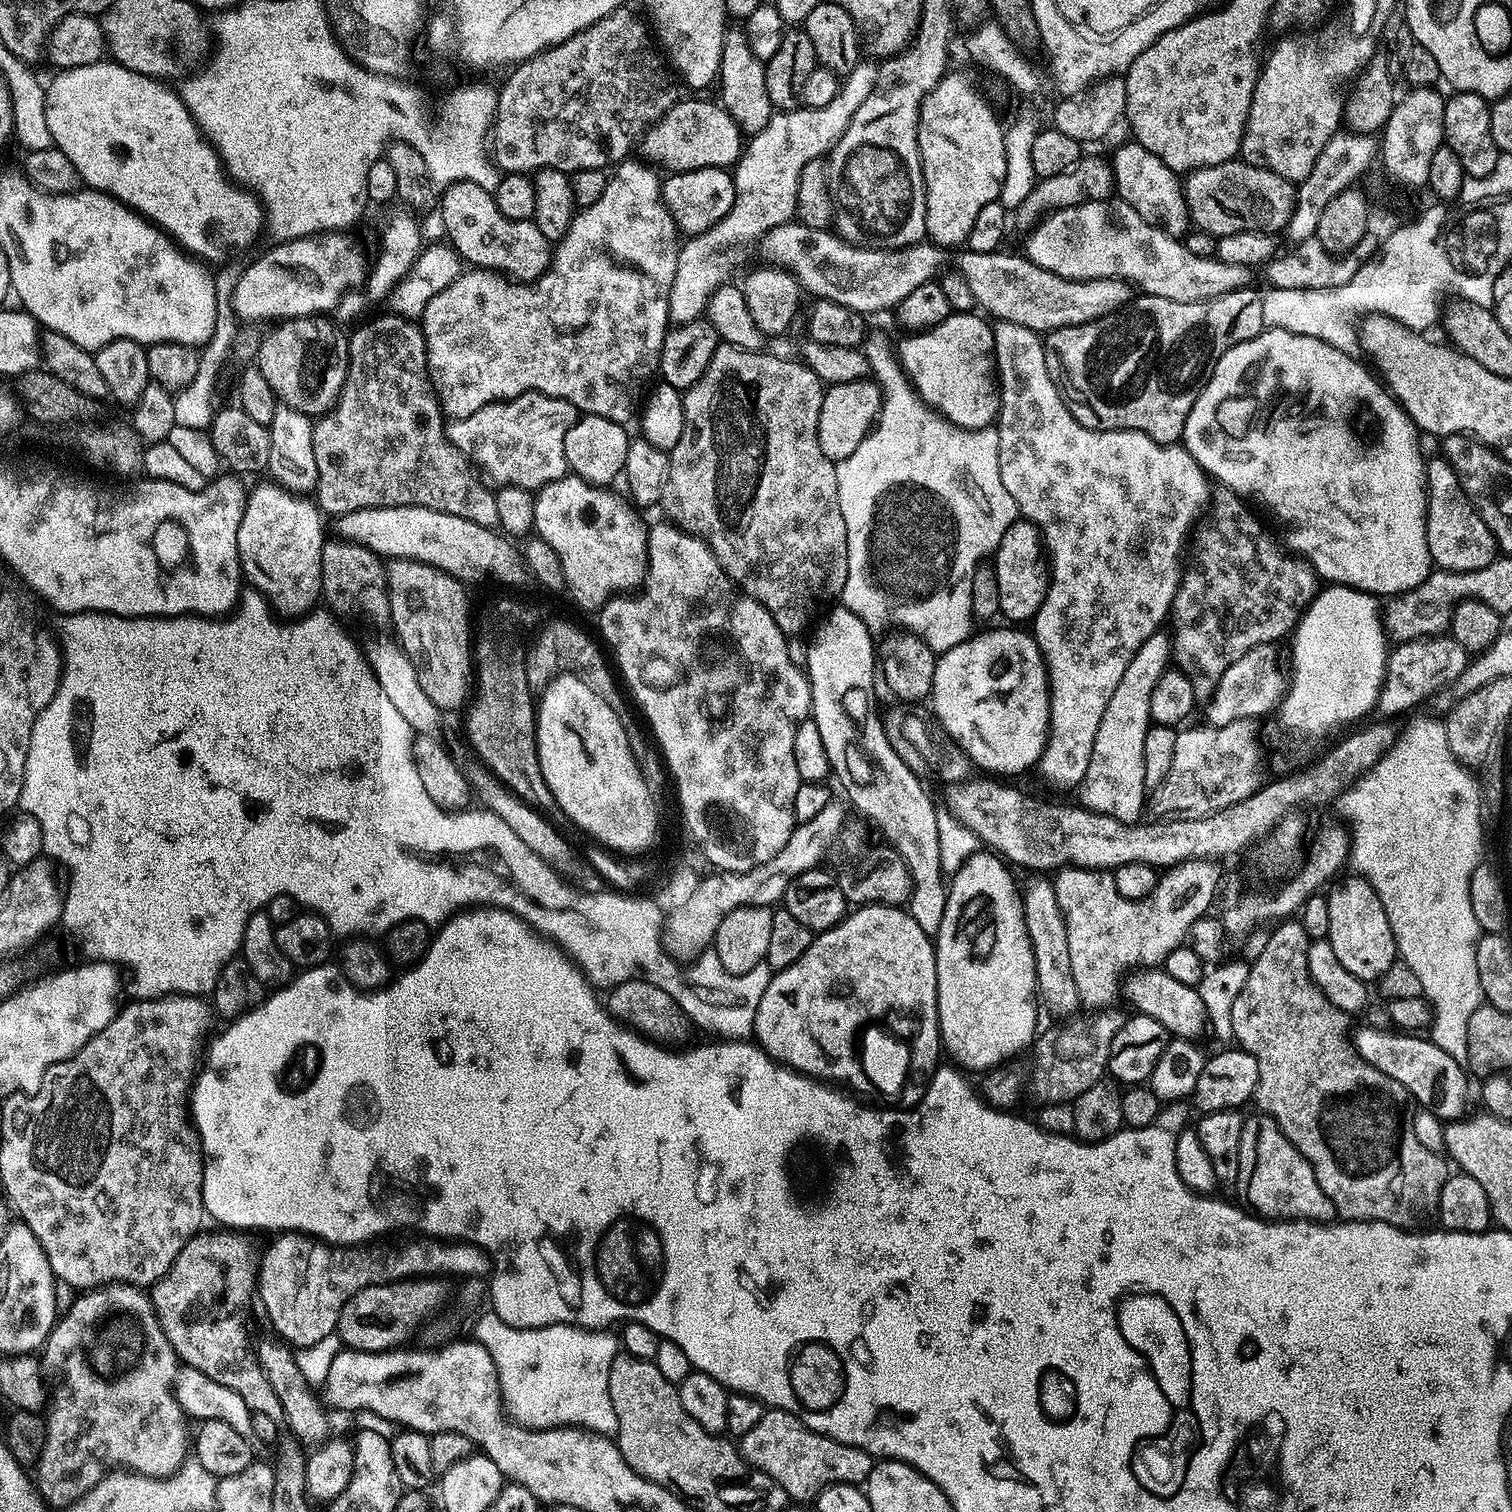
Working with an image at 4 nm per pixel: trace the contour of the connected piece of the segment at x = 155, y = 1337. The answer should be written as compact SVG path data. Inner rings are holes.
M105 1284L102 1288L93 1288L77 1295L69 1310L57 1319L52 1328L52 1333L48 1335L42 1349L42 1356L45 1356L43 1356L43 1359L45 1361L48 1359L50 1363L57 1364L60 1367L61 1374L64 1375L60 1380L60 1385L56 1388L56 1393L54 1391L51 1393L50 1403L46 1408L47 1428L44 1445L40 1450L39 1460L34 1465L36 1488L43 1496L45 1504L53 1509L67 1509L69 1504L74 1503L79 1496L84 1496L109 1470L115 1469L117 1466L127 1466L129 1469L141 1472L146 1476L169 1476L180 1467L186 1458L186 1440L188 1438L189 1441L190 1438L189 1421L176 1400L174 1386L171 1386L172 1379L175 1381L178 1376L178 1357L158 1322L156 1312L152 1309L151 1299L145 1293L143 1296L140 1292L143 1291L135 1284Z

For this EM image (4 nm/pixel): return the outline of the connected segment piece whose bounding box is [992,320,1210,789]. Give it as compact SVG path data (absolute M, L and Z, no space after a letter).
M1005 320L999 321L993 327L992 333L994 334L992 352L996 355L996 375L1000 394L1000 415L996 433L998 434L998 470L1002 474L1002 486L1006 486L1010 498L1014 498L1019 515L1025 520L1031 520L1040 529L1047 555L1050 557L1048 593L1030 624L1031 635L1036 637L1036 644L1040 647L1040 653L1044 659L1044 669L1048 671L1048 741L1044 747L1044 753L1040 755L1038 772L1044 775L1046 783L1053 784L1056 788L1075 789L1084 779L1086 766L1090 766L1090 754L1094 750L1094 734L1098 734L1098 725L1102 723L1102 713L1105 712L1119 680L1122 679L1126 666L1130 666L1130 658L1138 654L1138 646L1142 646L1146 638L1161 631L1160 623L1163 620L1165 623L1169 619L1172 599L1180 589L1182 577L1180 550L1183 546L1185 549L1190 529L1201 513L1202 507L1209 501L1210 480L1194 457L1179 443L1159 444L1154 442L1154 438L1141 432L1100 432L1097 428L1082 426L1082 422L1078 422L1074 414L1070 414L1066 402L1062 402L1046 370L1044 342L1038 333L1026 326L1018 326L1014 322Z

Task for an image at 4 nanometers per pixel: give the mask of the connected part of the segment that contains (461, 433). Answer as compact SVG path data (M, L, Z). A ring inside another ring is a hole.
M523 392L513 400L487 404L466 418L451 421L446 431L450 443L470 454L475 467L493 485L539 490L569 475L564 443L566 430L574 426L577 418L577 410L570 402L541 392Z

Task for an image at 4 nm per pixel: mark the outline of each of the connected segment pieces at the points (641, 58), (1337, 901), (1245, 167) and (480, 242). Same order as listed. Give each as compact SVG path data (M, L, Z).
M625 6L614 9L610 14L606 14L604 18L598 18L596 22L583 28L578 34L566 38L561 44L553 44L546 51L539 52L538 55L531 56L529 60L517 63L512 68L514 70L509 74L508 81L502 86L499 85L496 98L496 118L492 121L490 133L490 155L501 173L522 172L534 174L539 168L553 168L571 174L578 170L607 169L609 166L615 166L631 153L628 152L631 148L633 151L634 145L643 137L644 133L675 106L678 93L676 93L675 86L672 85L672 80L674 81L673 73L670 71L665 57L661 55L654 43L653 37L650 35L649 25L643 19L640 21L631 12L630 8Z
M1349 874L1341 884L1335 884L1327 889L1329 892L1326 939L1330 942L1330 946L1334 946L1334 955L1338 957L1338 962L1342 962L1342 966L1346 966L1346 970L1350 970L1354 978L1365 982L1379 981L1380 976L1386 974L1386 970L1390 970L1390 966L1398 960L1394 934L1390 930L1390 922L1386 922L1386 910L1382 910L1382 902L1378 902L1374 886L1370 886L1370 882L1366 882L1363 876Z
M1239 158L1189 173L1184 189L1191 223L1217 238L1239 232L1283 233L1296 205L1293 181Z
M455 180L443 189L438 200L438 213L444 223L447 243L456 249L461 261L476 268L487 268L521 282L531 282L548 270L553 249L550 241L532 220L506 218L498 210L496 197L469 180Z

